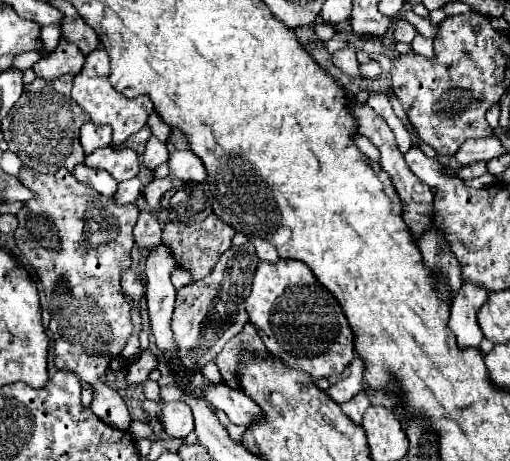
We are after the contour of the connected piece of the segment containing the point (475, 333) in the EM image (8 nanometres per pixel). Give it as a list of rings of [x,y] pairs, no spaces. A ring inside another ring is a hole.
[[[462,283],[458,295],[452,299],[448,327],[454,333],[460,349],[478,347],[480,341],[484,339],[476,313],[486,303],[486,299],[488,299],[488,293],[474,283]]]

